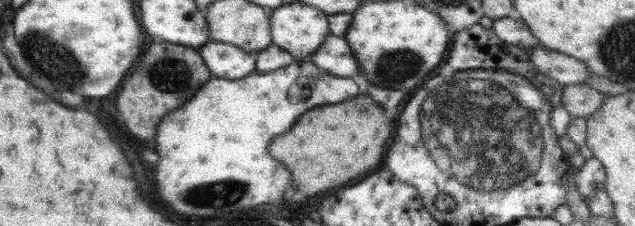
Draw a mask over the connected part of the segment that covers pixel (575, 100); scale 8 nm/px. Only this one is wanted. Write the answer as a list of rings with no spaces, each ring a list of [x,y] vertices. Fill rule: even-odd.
[[[585,83],[562,85],[560,105],[567,110],[567,114],[571,118],[587,118],[589,114],[597,112],[596,108],[601,104],[604,96],[605,94],[593,90],[593,88]]]

